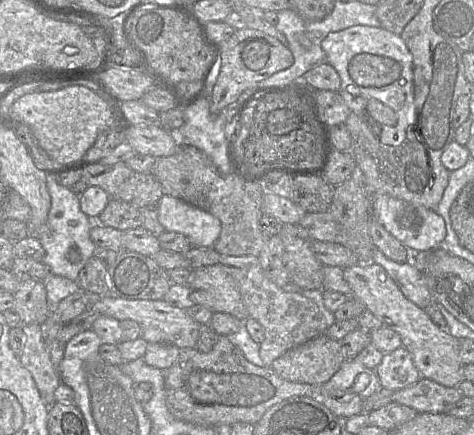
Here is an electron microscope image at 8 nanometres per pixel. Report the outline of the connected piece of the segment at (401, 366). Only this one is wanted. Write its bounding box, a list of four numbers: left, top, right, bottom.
[375,345,421,391]

